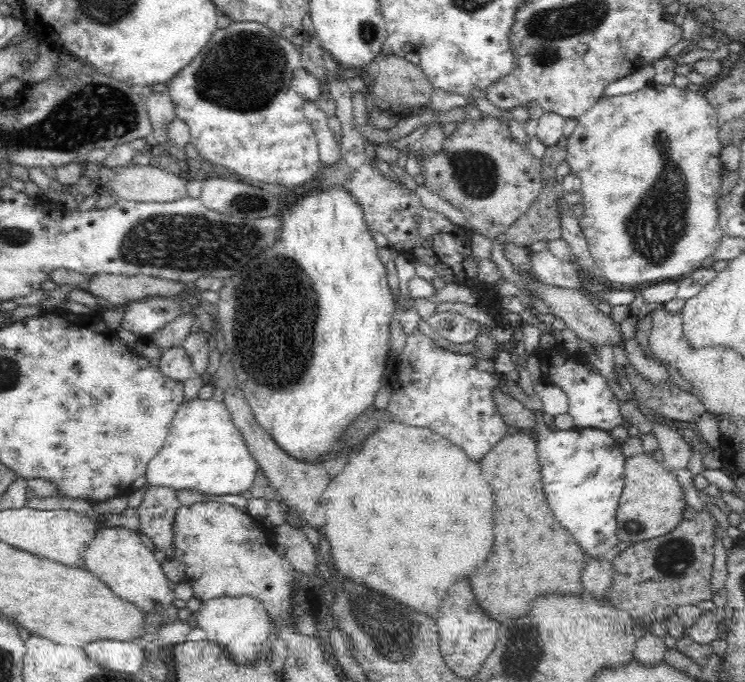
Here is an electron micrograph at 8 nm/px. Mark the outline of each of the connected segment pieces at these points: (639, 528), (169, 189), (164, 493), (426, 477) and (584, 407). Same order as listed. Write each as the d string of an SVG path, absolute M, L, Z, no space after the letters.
M646 452L628 457L625 460L625 483L616 513L619 524L617 535L620 540L624 540L624 542L630 540L630 542L636 543L668 534L684 520L682 515L686 507L684 488L678 482L676 475L672 473L672 470L664 465L664 462L656 461L652 454Z
M118 167L118 174L107 186L98 187L98 194L110 193L118 199L135 202L175 202L189 197L186 178L175 176L165 167Z
M150 486L146 489L142 502L135 508L139 528L152 539L155 548L166 552L170 559L174 554L172 551L174 512L180 506L174 489Z
M394 420L392 422L380 421L376 434L372 434L365 439L348 456L348 463L344 466L344 470L328 483L325 491L320 499L324 509L324 531L330 542L330 552L332 558L336 562L336 568L340 574L344 574L346 578L350 578L352 582L364 584L380 594L386 594L392 600L398 600L404 606L414 608L420 614L428 614L430 618L438 616L438 608L446 594L448 588L468 576L472 576L476 572L478 566L482 566L486 562L486 558L492 552L494 546L494 510L492 510L492 494L490 494L490 486L488 482L482 478L482 470L478 466L478 462L470 460L465 452L460 450L459 446L450 443L446 438L435 434L430 429L422 427L411 427L404 423Z
M558 342L554 346L541 346L537 349L538 363L542 379L563 389L569 401L569 414L577 428L598 428L612 432L616 427L622 427L626 421L622 416L620 400L604 378L585 363L583 352L567 352Z

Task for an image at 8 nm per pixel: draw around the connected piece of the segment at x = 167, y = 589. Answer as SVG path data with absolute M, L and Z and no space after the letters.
M123 526L99 527L87 546L84 562L85 569L105 582L116 596L135 604L144 613L150 612L154 604L170 604L175 597L161 564L140 541L137 531Z

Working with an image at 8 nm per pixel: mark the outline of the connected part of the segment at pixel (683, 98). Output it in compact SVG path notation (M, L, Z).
M649 84L642 90L636 90L632 94L618 95L613 97L602 97L594 106L590 107L582 116L577 118L576 128L568 137L566 162L571 172L580 177L581 185L578 192L582 195L584 212L577 219L581 233L586 239L595 268L608 284L628 284L634 286L643 282L653 284L670 280L670 278L684 277L689 272L699 269L702 260L706 256L712 256L722 237L718 215L718 200L720 200L720 186L723 175L726 173L720 154L722 145L718 141L718 119L714 107L704 99L702 94L696 93L696 89L688 87L685 89L671 84Z

